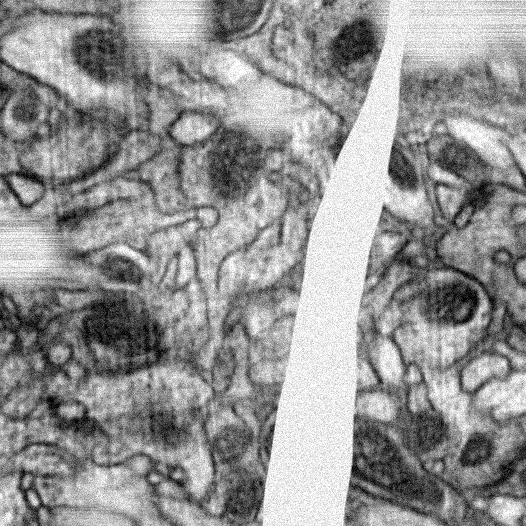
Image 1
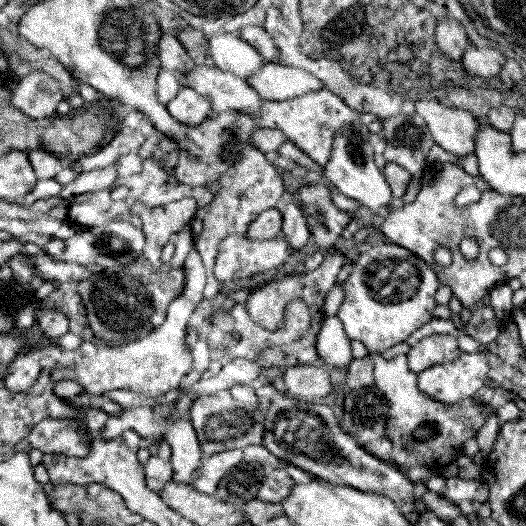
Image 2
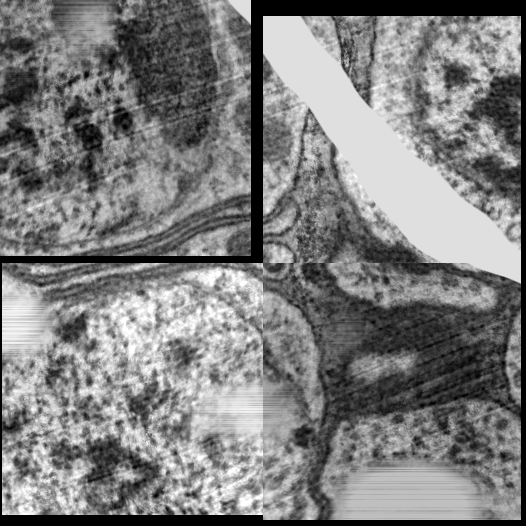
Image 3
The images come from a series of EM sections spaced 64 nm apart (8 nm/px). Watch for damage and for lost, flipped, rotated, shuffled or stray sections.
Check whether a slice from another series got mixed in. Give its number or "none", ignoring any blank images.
3

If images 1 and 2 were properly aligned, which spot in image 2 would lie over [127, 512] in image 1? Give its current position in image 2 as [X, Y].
[119, 488]

